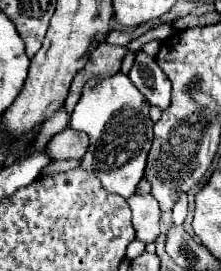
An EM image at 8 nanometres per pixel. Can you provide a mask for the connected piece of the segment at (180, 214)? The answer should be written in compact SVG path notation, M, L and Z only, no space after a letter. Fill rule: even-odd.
M179 194L179 202L175 202L172 210L173 224L181 226L187 215L187 194Z

